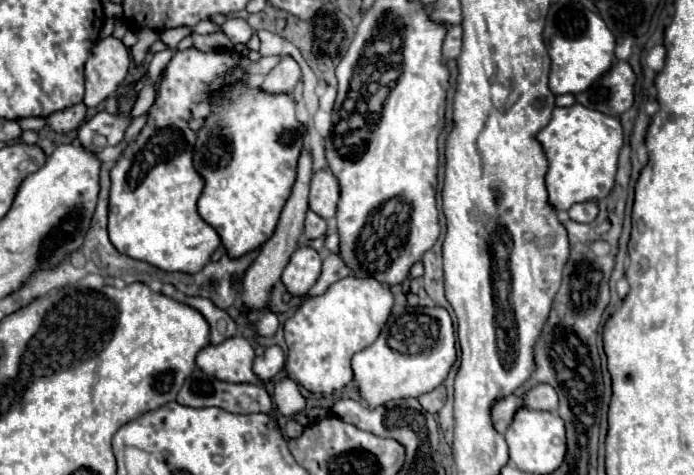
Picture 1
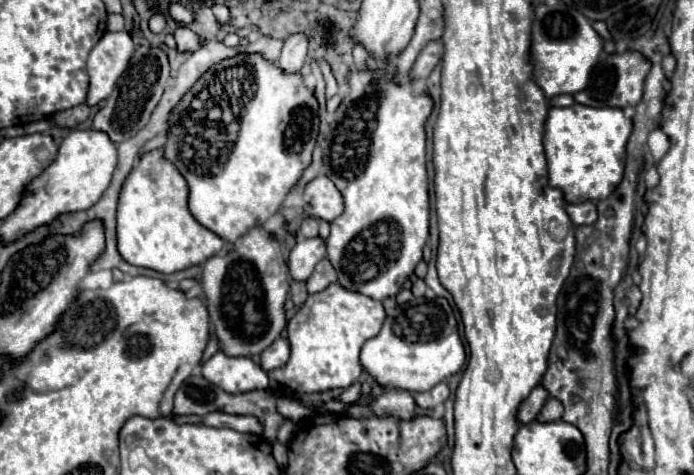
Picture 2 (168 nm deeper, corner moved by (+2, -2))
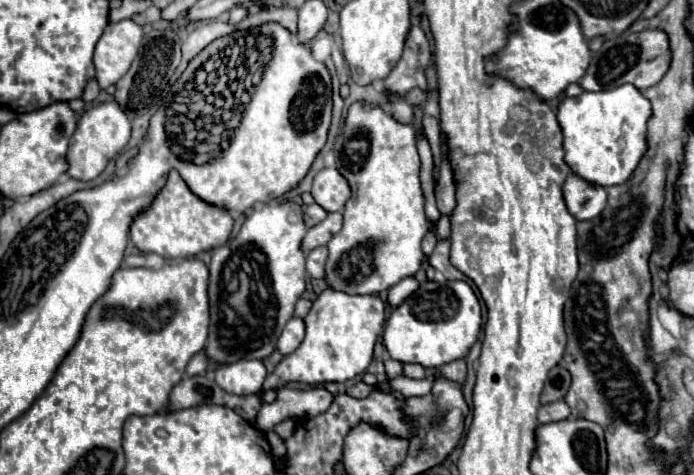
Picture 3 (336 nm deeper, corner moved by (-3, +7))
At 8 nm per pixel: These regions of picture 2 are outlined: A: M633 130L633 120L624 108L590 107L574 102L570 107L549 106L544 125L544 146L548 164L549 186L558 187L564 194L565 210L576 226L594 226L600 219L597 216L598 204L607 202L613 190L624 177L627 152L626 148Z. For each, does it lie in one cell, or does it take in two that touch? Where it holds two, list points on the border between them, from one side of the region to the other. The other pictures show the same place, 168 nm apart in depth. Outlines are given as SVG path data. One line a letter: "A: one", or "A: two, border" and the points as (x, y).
A: two, border (566, 203), (593, 200), (597, 204)

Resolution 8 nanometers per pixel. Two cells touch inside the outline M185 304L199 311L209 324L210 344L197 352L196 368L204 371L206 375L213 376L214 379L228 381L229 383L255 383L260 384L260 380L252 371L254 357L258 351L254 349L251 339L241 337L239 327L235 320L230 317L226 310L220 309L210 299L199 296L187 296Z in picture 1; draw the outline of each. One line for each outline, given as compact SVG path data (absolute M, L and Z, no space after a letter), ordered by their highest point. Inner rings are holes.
M187 296L185 304L199 311L209 324L210 344L217 345L225 342L233 336L239 335L240 329L235 320L230 317L226 310L220 309L210 299L199 296Z
M239 334L223 343L203 347L197 352L196 368L221 381L260 384L252 371L258 351L254 349L251 339L241 336Z

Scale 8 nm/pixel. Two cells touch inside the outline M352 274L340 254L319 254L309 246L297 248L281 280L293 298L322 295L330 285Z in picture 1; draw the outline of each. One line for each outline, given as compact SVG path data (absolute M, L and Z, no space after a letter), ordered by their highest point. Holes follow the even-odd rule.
M300 245L293 253L280 280L293 298L308 296L309 289L321 274L322 258L323 254L309 246Z
M327 252L322 258L321 274L314 283L313 287L309 289L308 296L322 295L327 291L330 285L337 283L352 274L352 271L346 266L340 254Z

